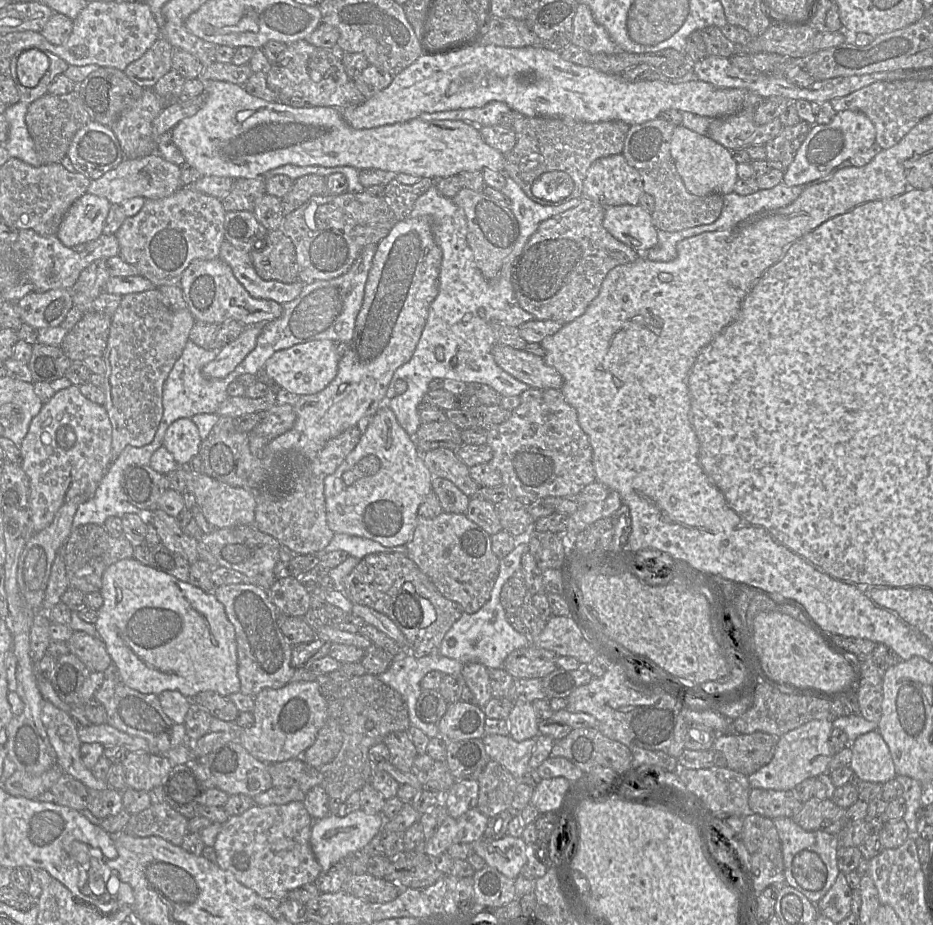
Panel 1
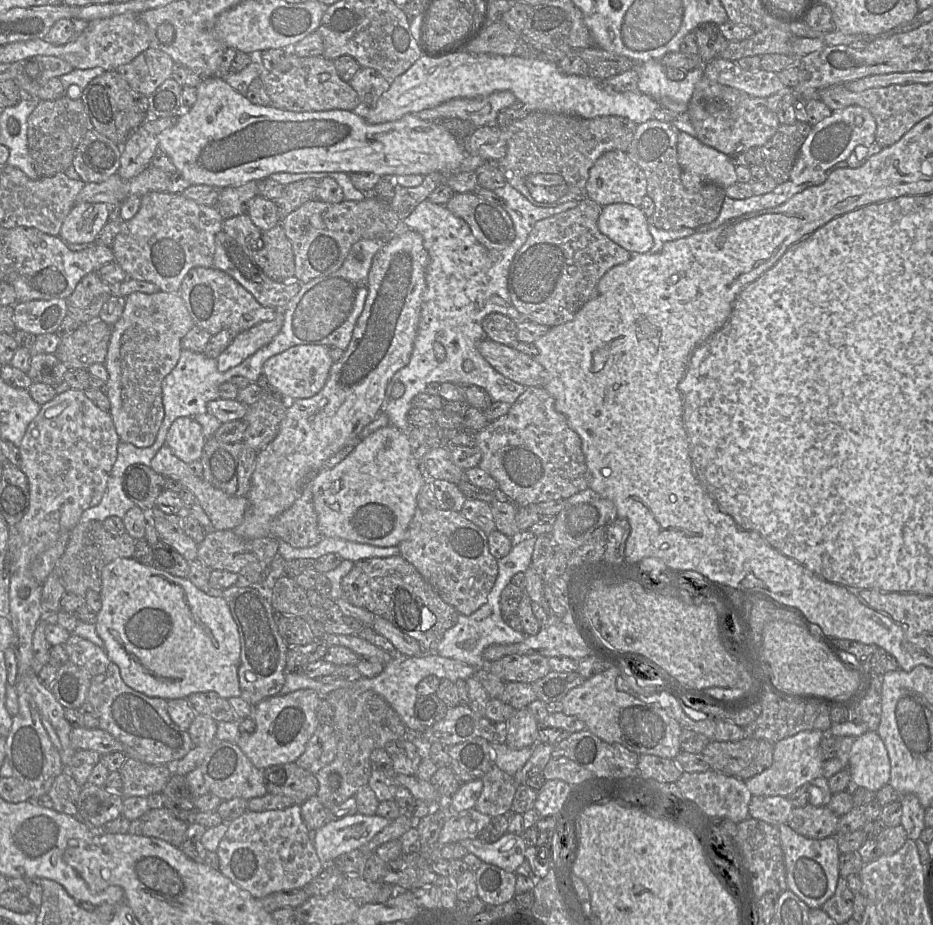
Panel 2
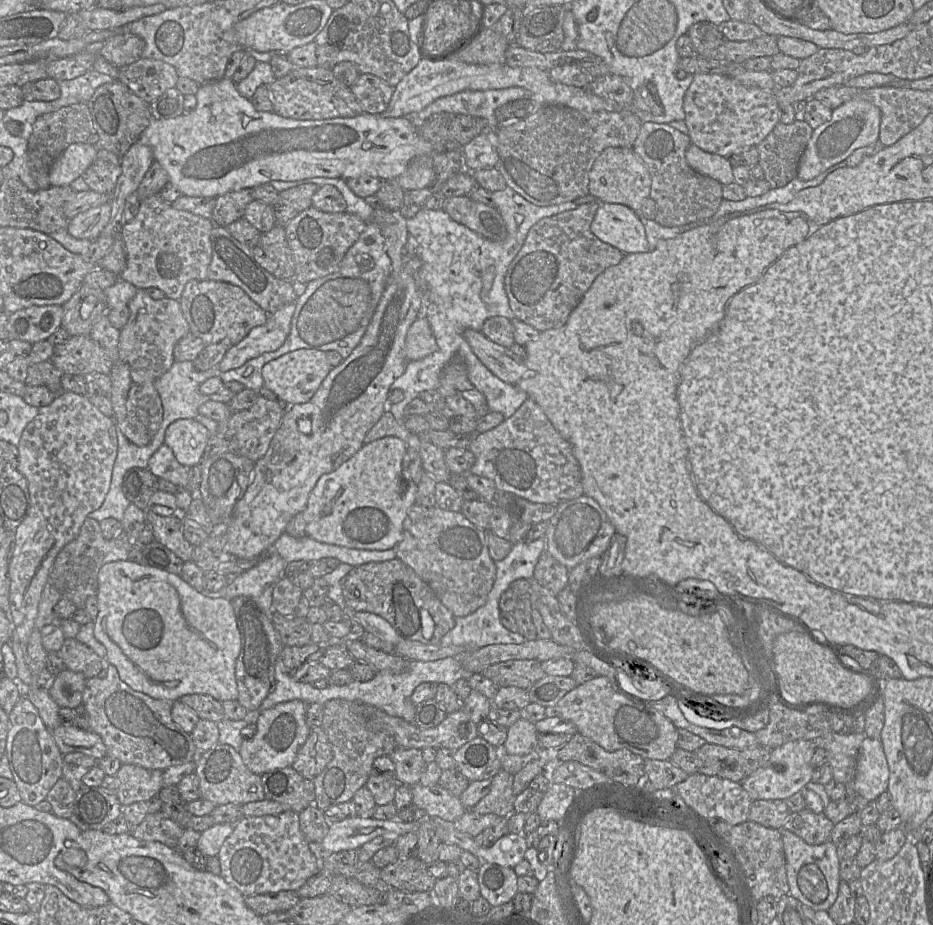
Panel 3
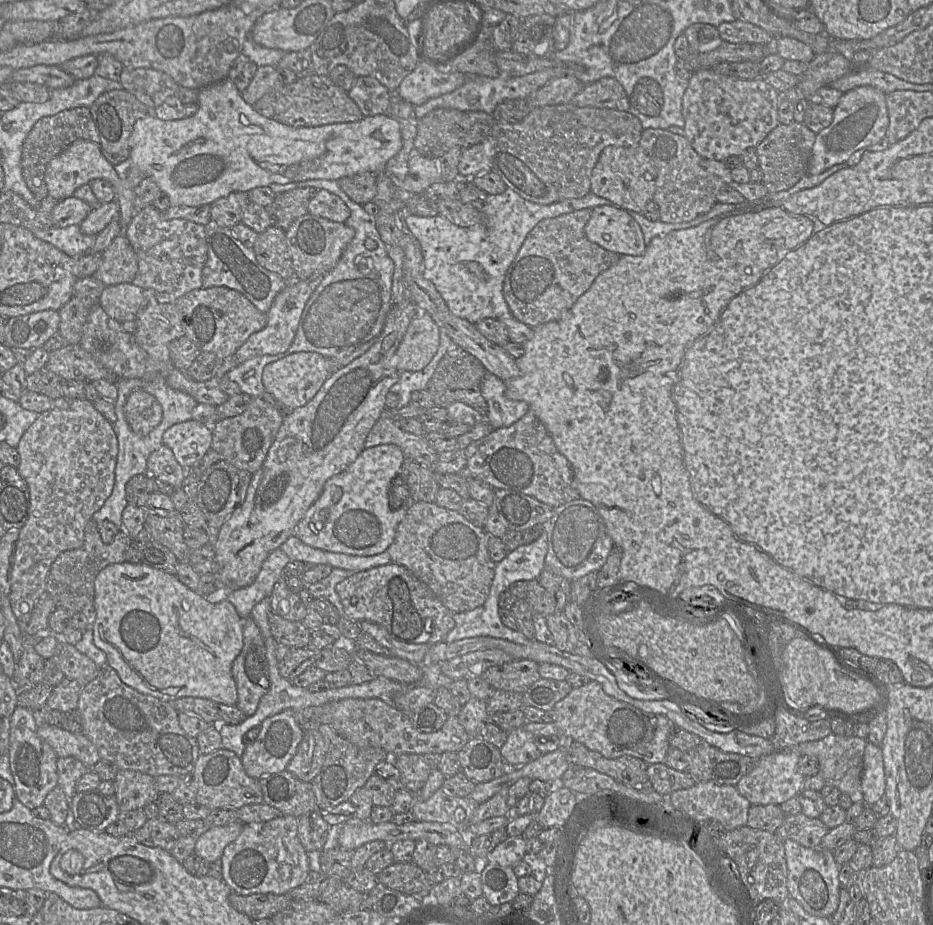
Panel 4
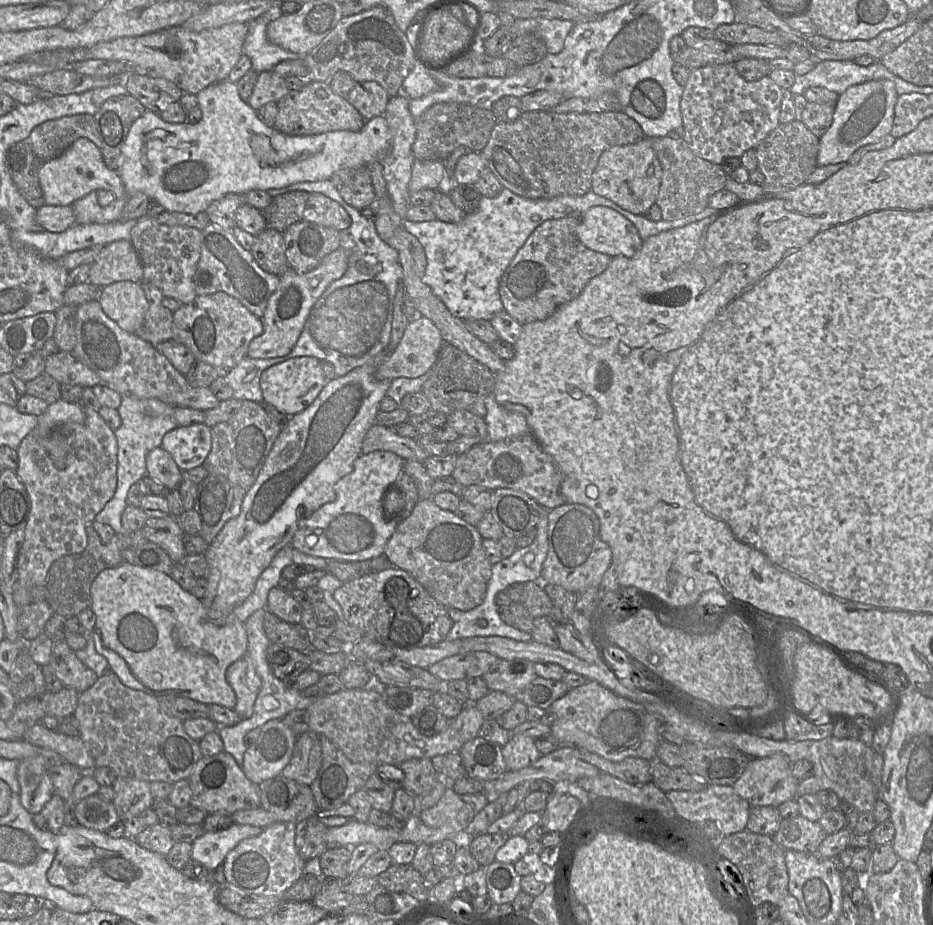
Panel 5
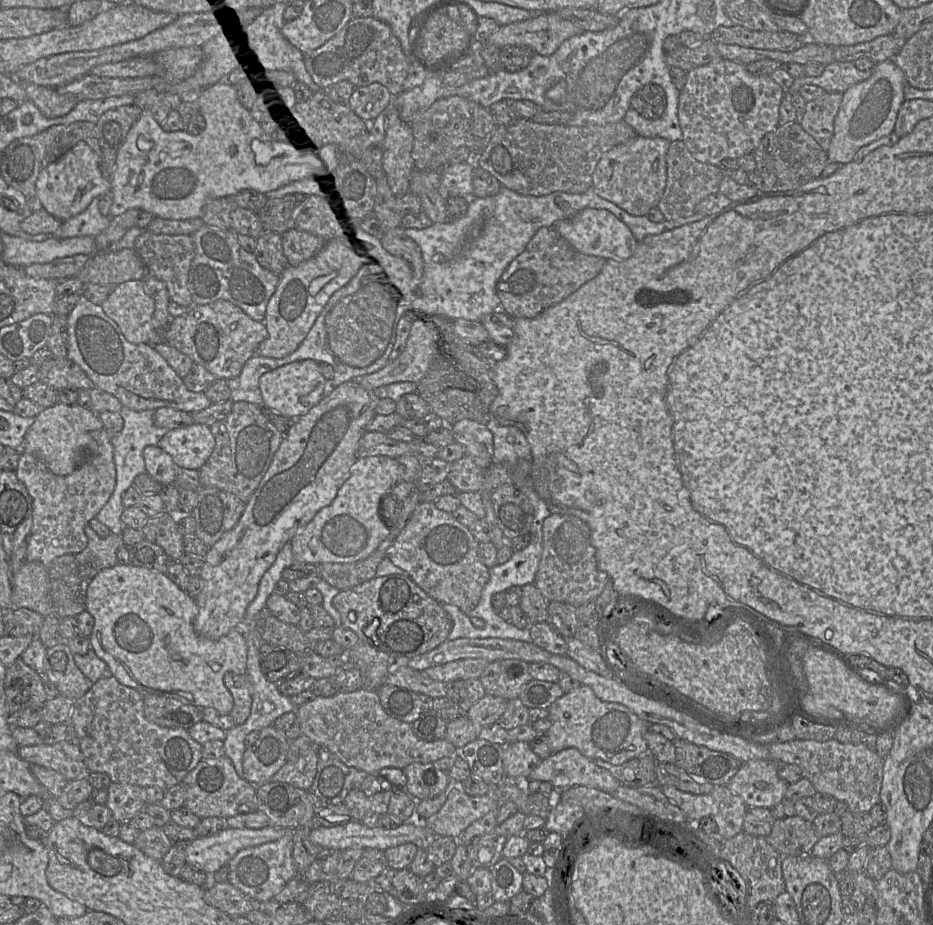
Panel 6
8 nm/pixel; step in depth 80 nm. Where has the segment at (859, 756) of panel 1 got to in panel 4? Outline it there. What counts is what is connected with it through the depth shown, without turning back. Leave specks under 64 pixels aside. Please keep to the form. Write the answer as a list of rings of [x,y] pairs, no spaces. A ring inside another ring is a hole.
[[[867,742],[861,778],[864,803],[872,805],[885,795],[886,780],[882,748]]]

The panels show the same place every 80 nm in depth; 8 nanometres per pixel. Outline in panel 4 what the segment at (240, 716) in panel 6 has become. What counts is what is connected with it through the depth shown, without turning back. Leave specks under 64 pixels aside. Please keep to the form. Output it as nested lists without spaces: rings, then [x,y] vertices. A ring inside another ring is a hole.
[[[251,616],[242,618],[243,648],[232,664],[237,685],[236,706],[249,717],[270,688],[266,646],[259,627]]]

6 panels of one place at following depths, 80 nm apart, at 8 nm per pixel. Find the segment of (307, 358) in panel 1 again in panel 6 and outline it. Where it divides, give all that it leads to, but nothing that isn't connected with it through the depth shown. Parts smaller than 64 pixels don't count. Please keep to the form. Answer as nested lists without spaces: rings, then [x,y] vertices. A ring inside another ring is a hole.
[[[308,359],[292,362],[263,374],[259,388],[265,408],[296,420],[320,402],[328,391],[328,383],[319,370],[319,363]]]

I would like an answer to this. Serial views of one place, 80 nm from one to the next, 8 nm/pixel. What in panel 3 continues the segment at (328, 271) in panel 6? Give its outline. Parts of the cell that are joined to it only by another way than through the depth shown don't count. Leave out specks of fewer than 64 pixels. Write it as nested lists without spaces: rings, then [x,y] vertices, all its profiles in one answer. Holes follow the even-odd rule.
[[[291,302],[269,315],[264,325],[253,328],[239,343],[225,354],[219,368],[221,372],[237,369],[250,359],[279,349],[291,330],[296,304]]]

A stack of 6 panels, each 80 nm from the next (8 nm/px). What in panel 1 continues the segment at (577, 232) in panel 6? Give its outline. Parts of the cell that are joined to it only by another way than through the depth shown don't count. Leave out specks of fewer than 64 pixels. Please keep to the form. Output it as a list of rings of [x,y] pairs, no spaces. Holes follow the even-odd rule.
[[[639,204],[605,208],[603,226],[613,237],[640,255],[645,254],[658,242],[652,215]]]

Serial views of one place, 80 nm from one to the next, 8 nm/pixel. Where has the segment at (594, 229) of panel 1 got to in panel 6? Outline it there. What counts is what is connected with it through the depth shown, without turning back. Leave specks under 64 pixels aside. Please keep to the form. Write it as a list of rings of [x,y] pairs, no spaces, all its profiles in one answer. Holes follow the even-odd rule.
[[[542,227],[528,242],[525,250],[508,265],[497,281],[496,293],[500,299],[500,309],[512,319],[535,318],[545,309],[561,302],[583,284],[595,278],[601,272],[605,262],[606,260],[601,257],[577,251],[553,227]]]

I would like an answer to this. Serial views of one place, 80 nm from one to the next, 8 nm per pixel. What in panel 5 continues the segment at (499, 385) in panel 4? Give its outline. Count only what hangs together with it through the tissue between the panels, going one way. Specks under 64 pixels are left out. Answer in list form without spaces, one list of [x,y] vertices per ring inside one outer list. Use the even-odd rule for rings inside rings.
[[[494,393],[485,399],[487,414],[487,441],[497,442],[521,437],[530,432],[526,416],[520,412],[508,411],[497,403]]]

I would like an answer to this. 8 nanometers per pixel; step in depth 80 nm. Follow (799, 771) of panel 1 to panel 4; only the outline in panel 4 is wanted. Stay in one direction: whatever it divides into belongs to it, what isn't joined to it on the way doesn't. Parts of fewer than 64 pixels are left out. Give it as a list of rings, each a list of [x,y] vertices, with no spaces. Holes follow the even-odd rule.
[[[777,750],[762,756],[757,765],[736,784],[739,793],[749,800],[751,805],[781,805],[798,796],[803,790],[805,776],[798,771],[800,754],[792,750]]]

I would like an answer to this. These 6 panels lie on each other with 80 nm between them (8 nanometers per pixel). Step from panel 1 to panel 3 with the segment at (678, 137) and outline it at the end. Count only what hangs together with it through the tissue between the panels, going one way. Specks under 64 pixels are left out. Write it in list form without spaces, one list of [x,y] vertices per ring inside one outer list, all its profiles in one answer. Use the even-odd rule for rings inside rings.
[[[691,143],[685,158],[688,165],[701,175],[713,178],[722,185],[734,182],[733,168],[726,157],[706,152]]]

